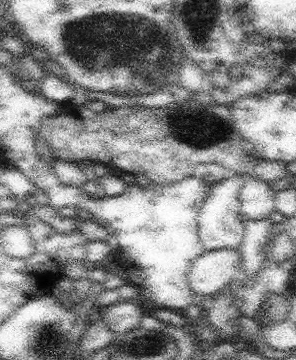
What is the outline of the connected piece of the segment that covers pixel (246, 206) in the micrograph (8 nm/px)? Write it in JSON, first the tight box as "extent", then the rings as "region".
{"extent":[240,178,276,219],"region":[[[248,178],[242,186],[240,198],[240,213],[244,219],[266,219],[275,209],[276,192],[269,183],[258,178]]]}

